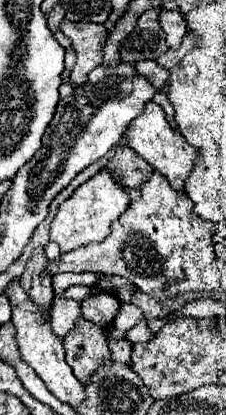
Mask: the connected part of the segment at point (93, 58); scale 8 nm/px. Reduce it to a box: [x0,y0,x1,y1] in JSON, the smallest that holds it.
[59,21,107,85]

